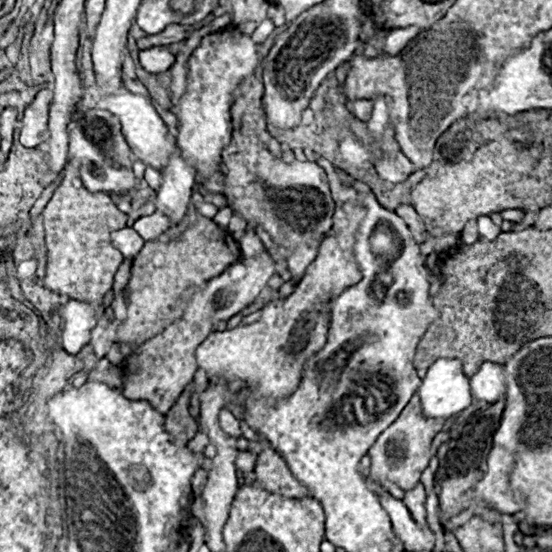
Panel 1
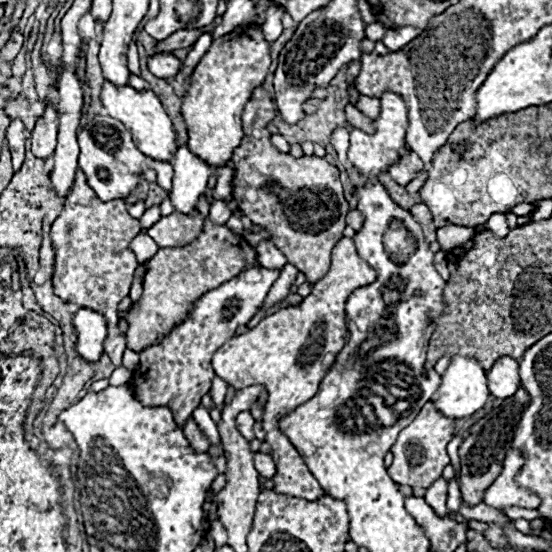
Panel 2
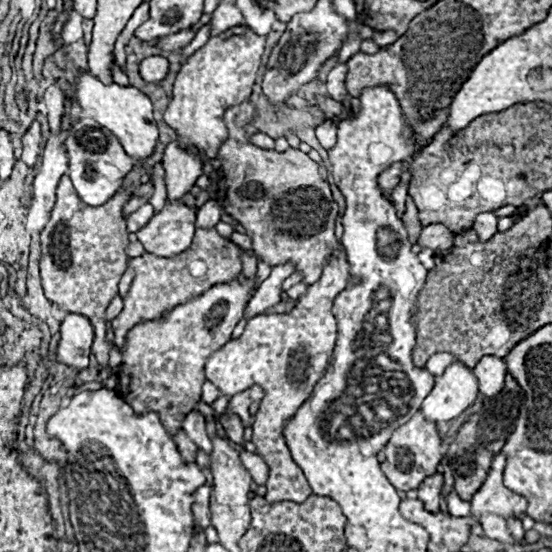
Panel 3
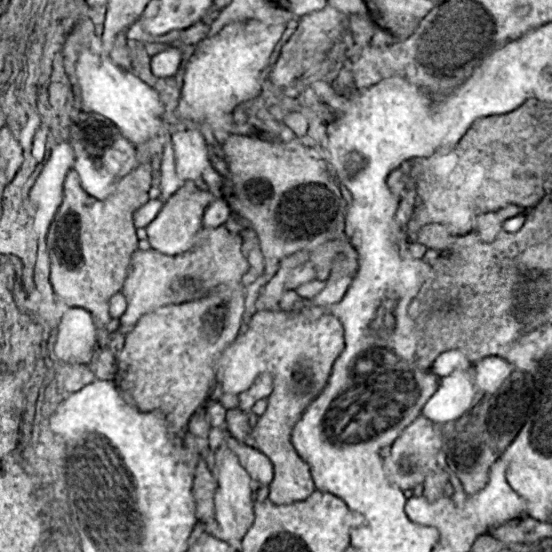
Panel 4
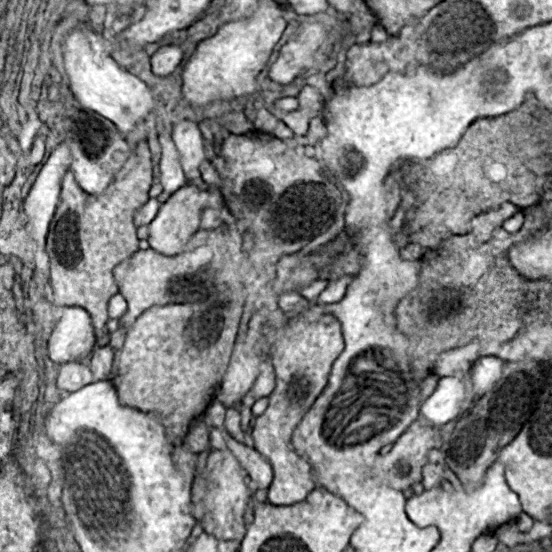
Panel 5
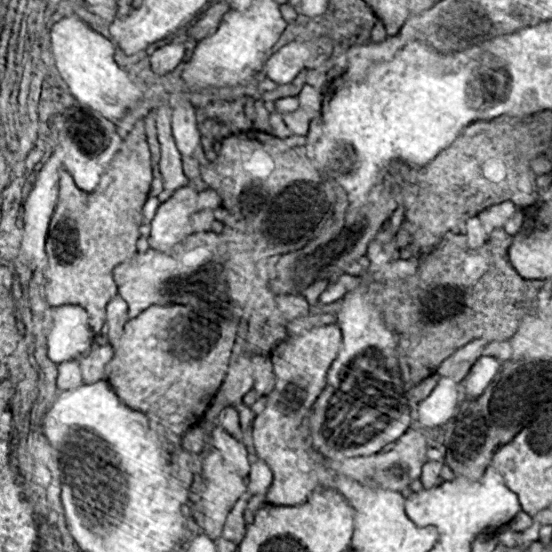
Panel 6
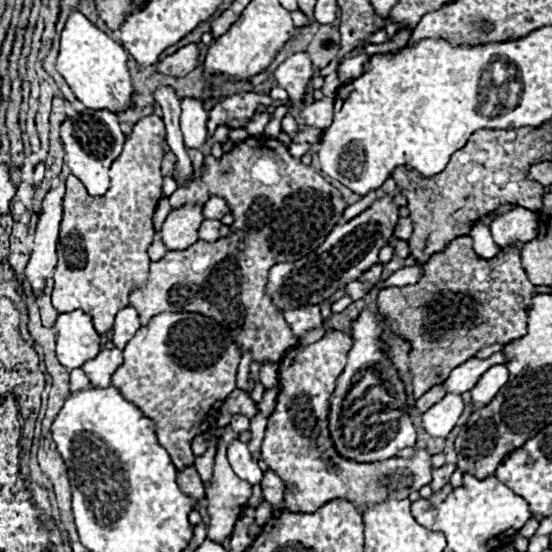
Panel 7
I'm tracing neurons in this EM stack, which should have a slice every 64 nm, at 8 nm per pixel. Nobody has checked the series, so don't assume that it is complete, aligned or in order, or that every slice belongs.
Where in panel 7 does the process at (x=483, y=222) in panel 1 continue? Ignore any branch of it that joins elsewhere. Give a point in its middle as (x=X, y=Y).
(x=484, y=245)

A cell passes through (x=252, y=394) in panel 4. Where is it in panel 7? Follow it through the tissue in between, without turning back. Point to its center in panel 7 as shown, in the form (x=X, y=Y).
(x=271, y=376)

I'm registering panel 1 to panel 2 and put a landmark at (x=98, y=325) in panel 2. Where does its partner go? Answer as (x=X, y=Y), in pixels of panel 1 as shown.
(x=81, y=317)

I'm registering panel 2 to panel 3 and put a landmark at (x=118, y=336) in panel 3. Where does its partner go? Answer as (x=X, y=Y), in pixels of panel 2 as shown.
(x=126, y=331)

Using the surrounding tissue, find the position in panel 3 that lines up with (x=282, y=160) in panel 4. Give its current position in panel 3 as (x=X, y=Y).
(x=272, y=163)

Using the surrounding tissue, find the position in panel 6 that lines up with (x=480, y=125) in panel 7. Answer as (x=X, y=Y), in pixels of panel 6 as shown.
(x=468, y=118)

